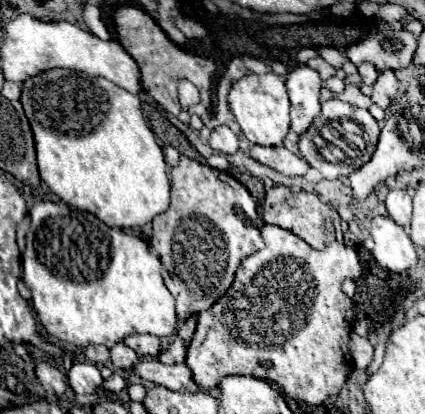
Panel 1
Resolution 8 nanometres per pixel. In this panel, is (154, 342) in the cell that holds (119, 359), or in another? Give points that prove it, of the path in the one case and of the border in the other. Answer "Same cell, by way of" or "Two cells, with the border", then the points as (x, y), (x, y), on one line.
Two cells, with the border (123, 341), (126, 345), (128, 345), (128, 347), (131, 347), (132, 349), (134, 349), (134, 351), (136, 351), (136, 353), (139, 355), (139, 358)

